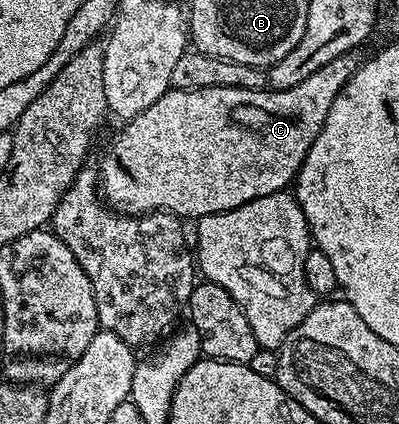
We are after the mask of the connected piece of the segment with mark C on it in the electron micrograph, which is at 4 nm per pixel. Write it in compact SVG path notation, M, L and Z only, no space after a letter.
M353 50L338 54L338 58L326 62L326 66L314 70L314 74L310 74L310 78L298 82L298 86L290 86L289 88L275 90L261 90L258 88L177 88L162 94L162 98L158 98L158 102L154 102L154 106L150 106L142 114L131 117L125 123L128 125L117 134L112 149L105 154L104 161L98 164L98 188L103 199L115 211L125 214L162 211L171 212L172 215L181 218L187 218L187 216L199 218L225 212L226 210L234 210L254 198L262 198L275 192L285 191L295 181L296 175L300 173L300 167L304 159L308 157L309 150L312 149L314 138L318 138L318 134L326 122L326 114L330 114L330 106L334 102L334 98L344 89L344 83L360 68L362 56L359 56L358 53L359 51Z

